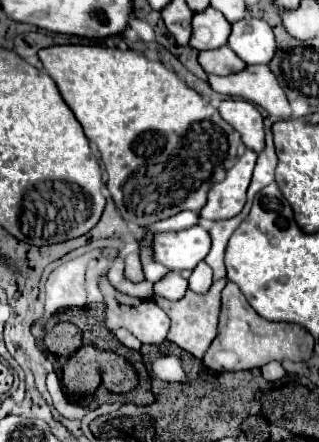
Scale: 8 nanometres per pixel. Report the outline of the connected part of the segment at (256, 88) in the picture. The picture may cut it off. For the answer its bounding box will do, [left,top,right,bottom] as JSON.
[209,65,291,119]

